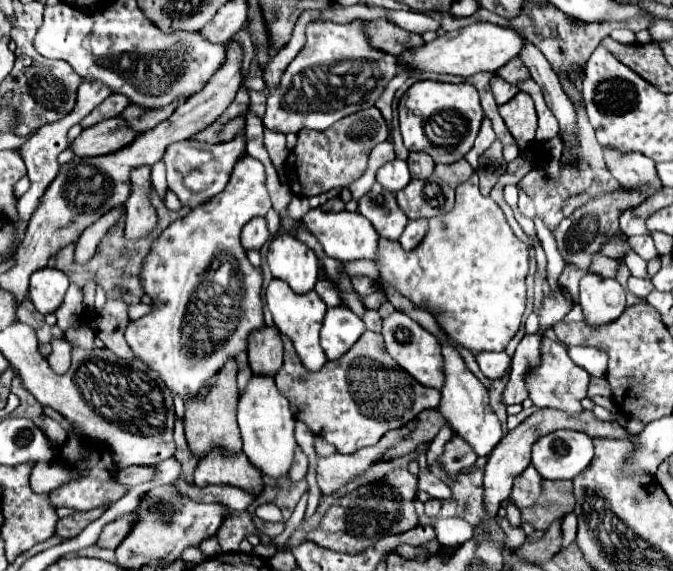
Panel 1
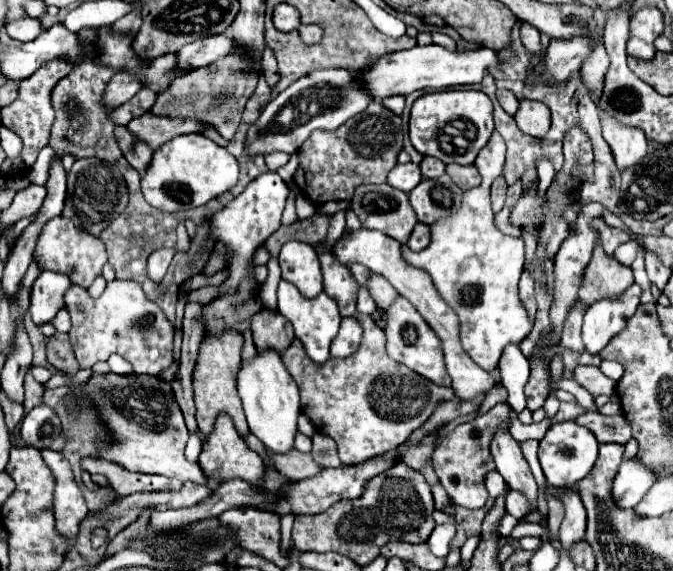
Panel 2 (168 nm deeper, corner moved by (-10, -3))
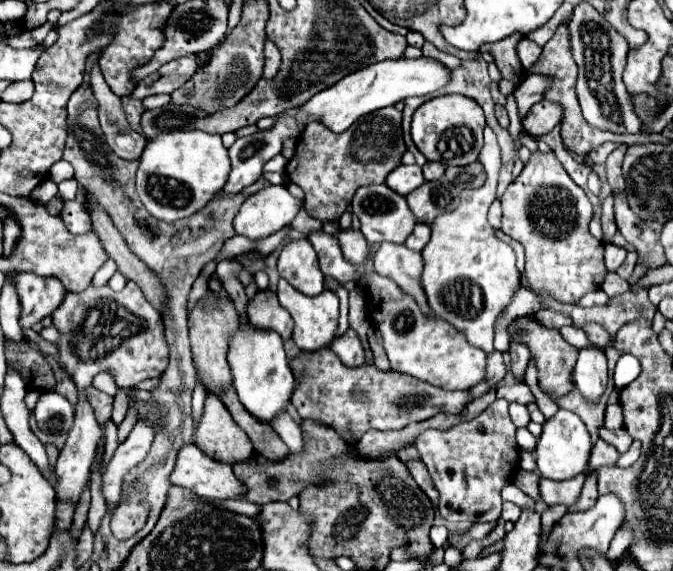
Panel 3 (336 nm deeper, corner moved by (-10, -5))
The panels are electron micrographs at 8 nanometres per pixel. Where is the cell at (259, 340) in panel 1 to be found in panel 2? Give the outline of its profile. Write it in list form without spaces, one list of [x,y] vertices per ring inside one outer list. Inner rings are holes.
[[[260,309],[252,317],[252,333],[258,351],[274,349],[282,353],[294,339],[294,329],[290,321],[272,309]]]

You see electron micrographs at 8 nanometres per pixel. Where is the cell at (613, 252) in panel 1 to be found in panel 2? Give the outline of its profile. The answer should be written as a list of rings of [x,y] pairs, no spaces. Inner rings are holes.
[[[602,217],[592,219],[590,227],[596,229],[596,231],[600,233],[600,237],[602,237],[602,247],[604,247],[604,251],[606,251],[608,255],[612,255],[614,249],[616,249],[618,245],[622,245],[622,243],[626,243],[626,241],[630,239],[626,231],[622,231],[622,229],[614,229],[614,227],[606,225],[606,221],[604,221]]]

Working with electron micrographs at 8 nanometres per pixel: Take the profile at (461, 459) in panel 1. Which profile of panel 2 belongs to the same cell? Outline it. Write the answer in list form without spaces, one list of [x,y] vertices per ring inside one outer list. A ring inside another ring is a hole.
[[[496,403],[488,413],[476,417],[470,423],[458,425],[452,433],[448,433],[444,439],[438,441],[438,445],[434,447],[434,453],[432,453],[432,467],[434,467],[440,483],[444,485],[444,489],[450,497],[450,503],[460,505],[464,509],[482,509],[486,505],[488,491],[484,485],[484,477],[486,477],[486,473],[496,469],[494,459],[490,455],[490,441],[500,425],[504,425],[508,429],[510,423],[512,423],[510,405]]]

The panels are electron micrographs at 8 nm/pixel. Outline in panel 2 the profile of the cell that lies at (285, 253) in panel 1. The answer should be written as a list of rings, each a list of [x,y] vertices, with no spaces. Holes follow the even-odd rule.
[[[288,241],[282,245],[278,261],[282,269],[282,279],[296,285],[304,297],[316,297],[322,291],[320,259],[312,245]]]

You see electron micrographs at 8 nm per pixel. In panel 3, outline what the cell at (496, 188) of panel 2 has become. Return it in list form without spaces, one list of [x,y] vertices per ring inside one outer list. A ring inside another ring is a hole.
[[[496,199],[496,201],[490,205],[488,211],[488,222],[494,227],[494,229],[500,227],[500,217],[502,217],[501,203]]]

